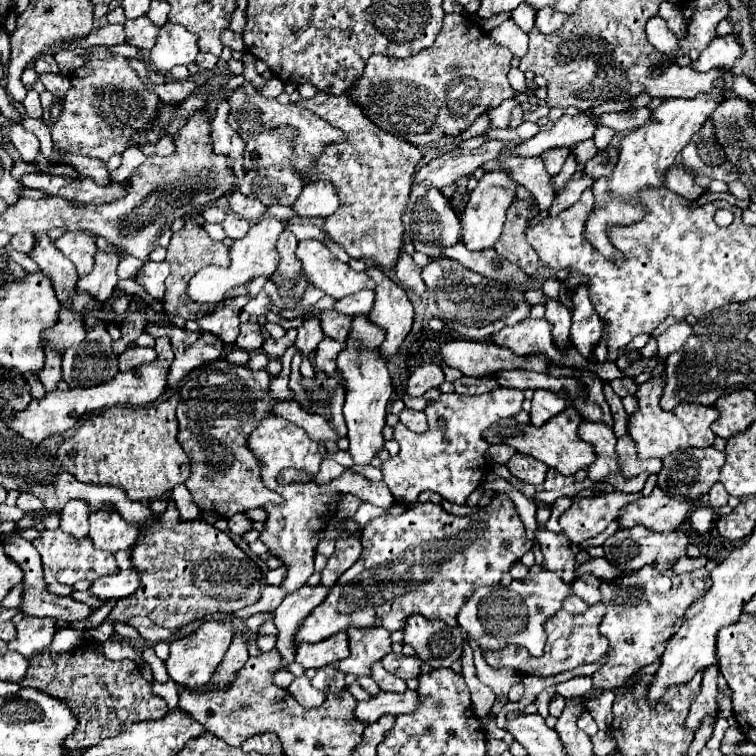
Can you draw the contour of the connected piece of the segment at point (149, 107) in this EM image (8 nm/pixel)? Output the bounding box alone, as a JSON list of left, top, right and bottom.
[52,46,158,162]

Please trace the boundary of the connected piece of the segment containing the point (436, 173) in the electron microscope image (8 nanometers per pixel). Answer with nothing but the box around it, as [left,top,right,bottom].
[414,140,516,188]

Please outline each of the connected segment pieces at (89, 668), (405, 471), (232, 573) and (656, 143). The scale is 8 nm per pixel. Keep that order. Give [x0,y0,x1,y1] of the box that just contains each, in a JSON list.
[[20,642,168,750],[382,388,524,504],[86,500,262,643],[584,86,724,266]]

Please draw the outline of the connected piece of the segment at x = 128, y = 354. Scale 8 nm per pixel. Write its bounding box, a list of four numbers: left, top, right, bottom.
[118,346,156,372]

